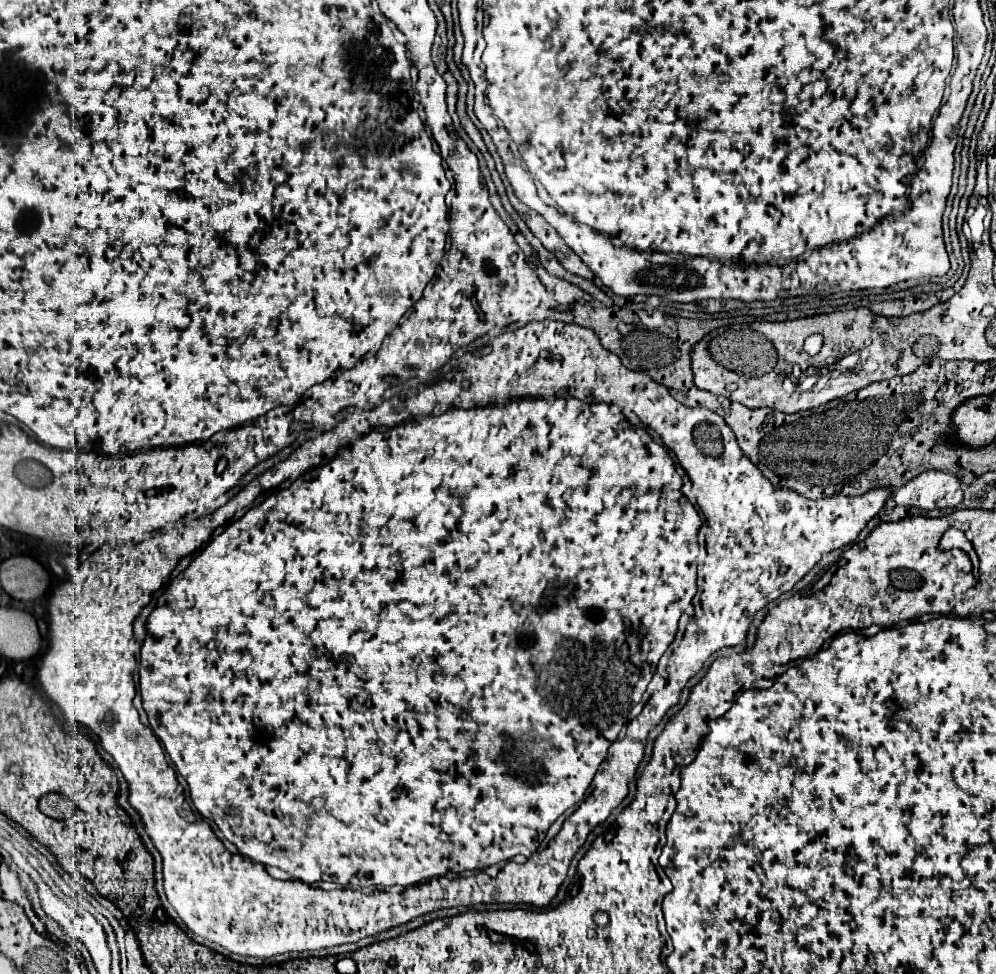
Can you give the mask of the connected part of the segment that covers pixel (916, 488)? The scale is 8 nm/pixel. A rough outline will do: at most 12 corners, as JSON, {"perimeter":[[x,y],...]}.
{"perimeter":[[931,470],[893,494],[897,506],[955,508],[955,476]]}

